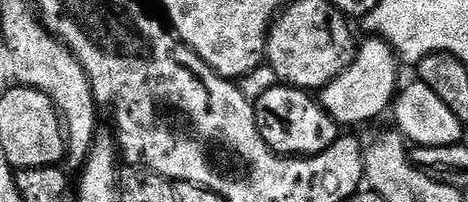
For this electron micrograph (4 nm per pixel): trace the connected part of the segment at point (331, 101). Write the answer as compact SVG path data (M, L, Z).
M373 35L368 40L370 41L366 45L364 42L360 46L353 65L347 67L343 75L331 79L331 83L327 83L319 93L321 105L332 114L341 127L375 120L384 109L386 112L392 106L399 92L397 80L401 77L402 66L399 64L398 52L380 37Z

